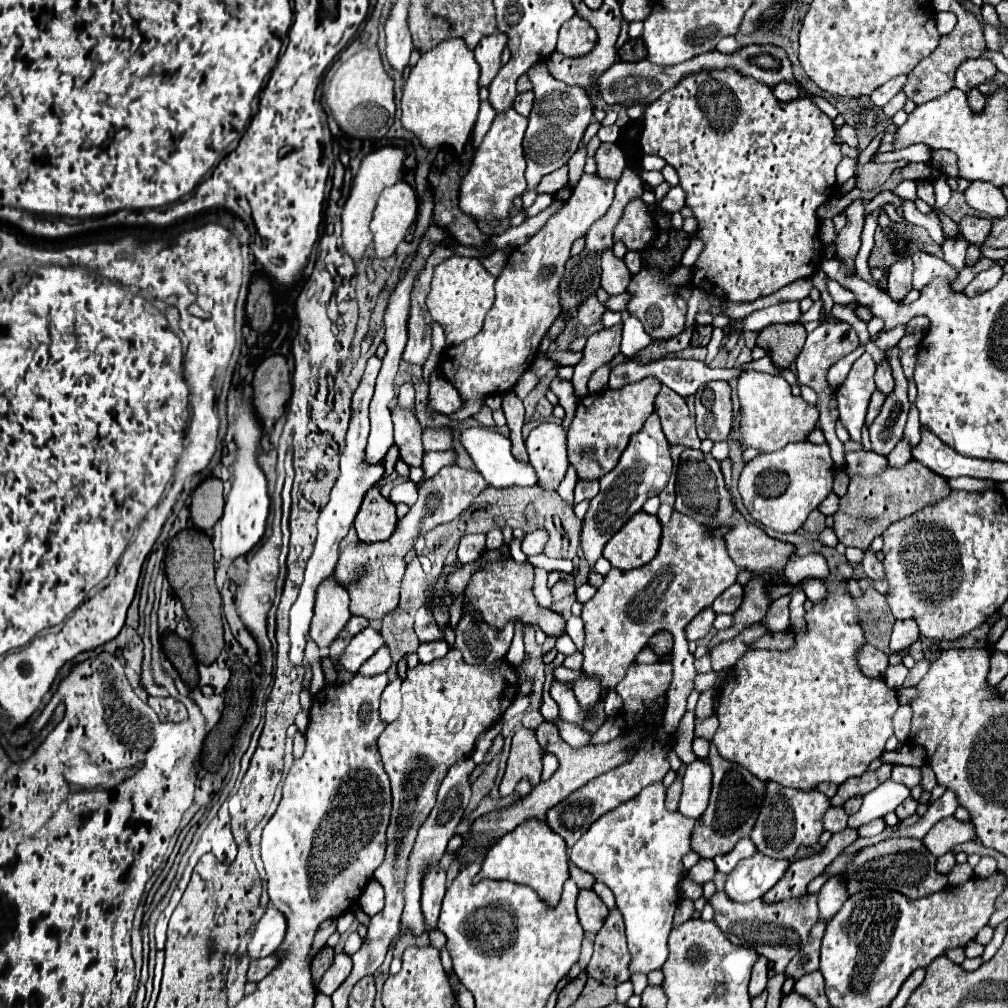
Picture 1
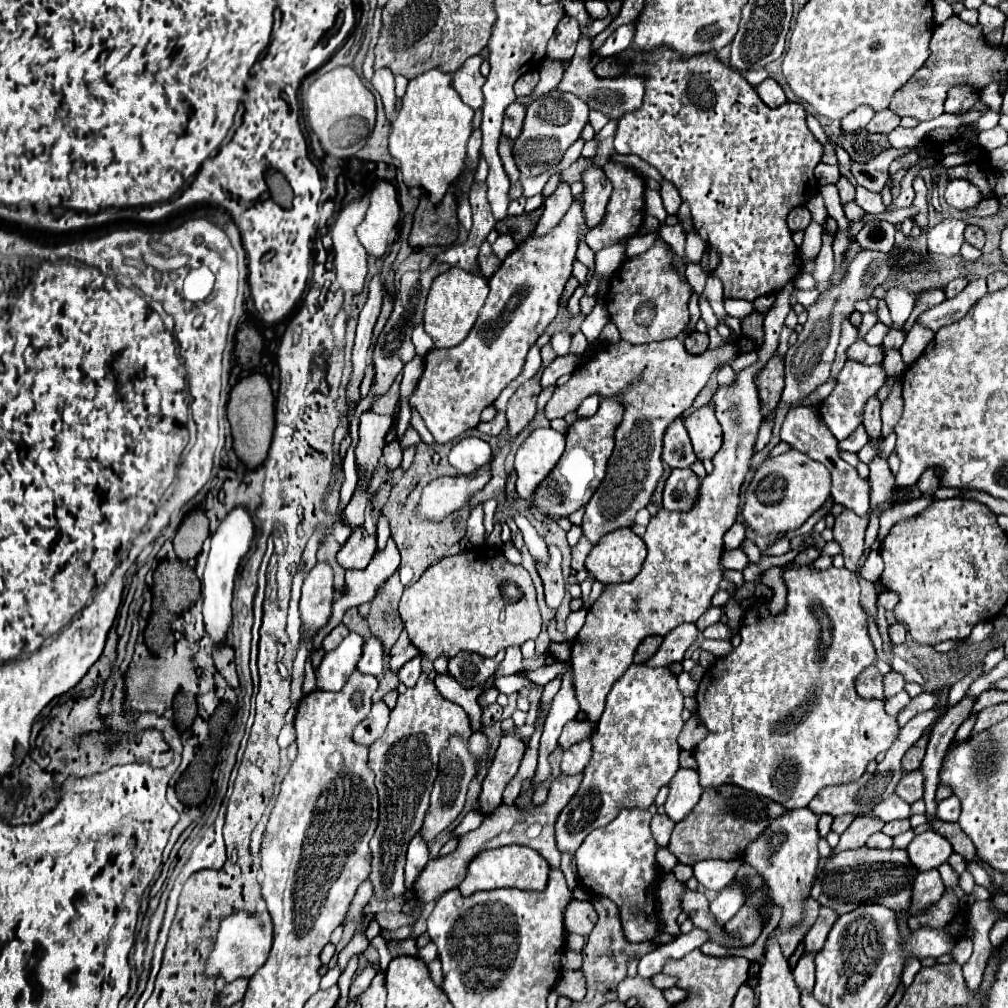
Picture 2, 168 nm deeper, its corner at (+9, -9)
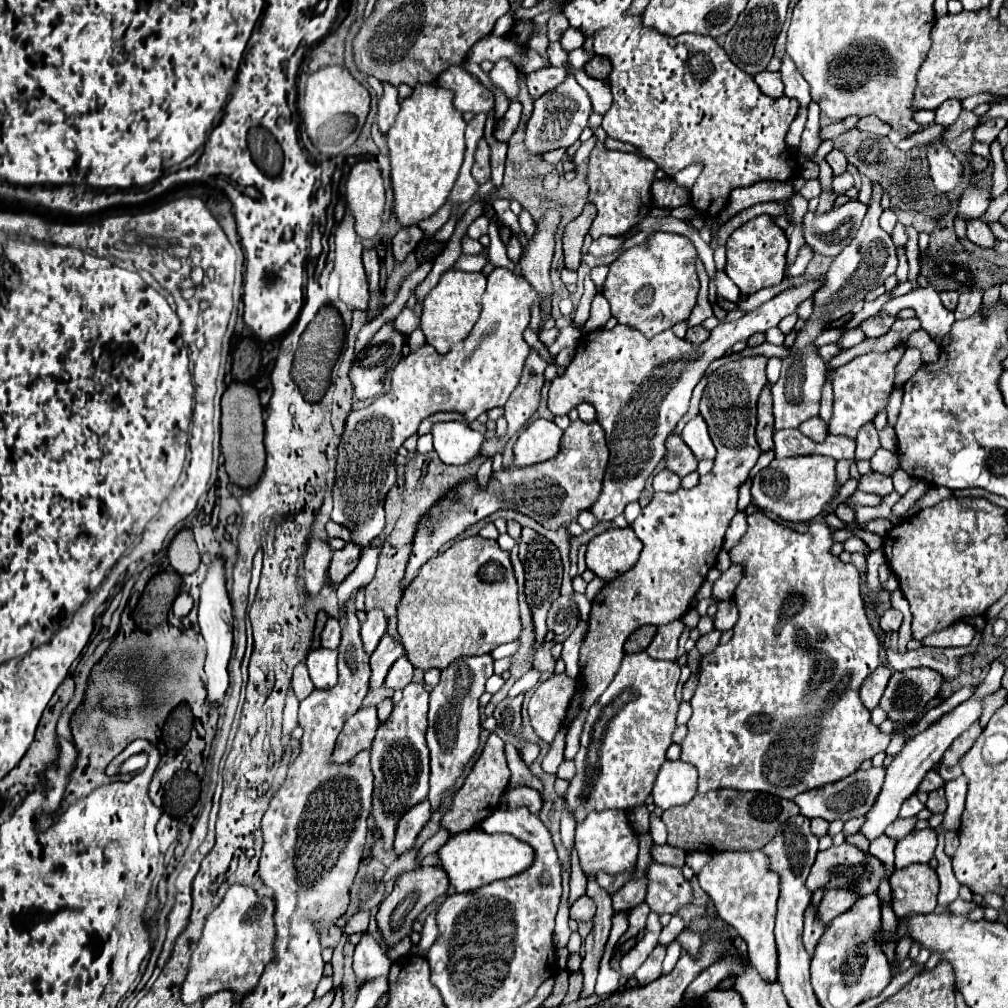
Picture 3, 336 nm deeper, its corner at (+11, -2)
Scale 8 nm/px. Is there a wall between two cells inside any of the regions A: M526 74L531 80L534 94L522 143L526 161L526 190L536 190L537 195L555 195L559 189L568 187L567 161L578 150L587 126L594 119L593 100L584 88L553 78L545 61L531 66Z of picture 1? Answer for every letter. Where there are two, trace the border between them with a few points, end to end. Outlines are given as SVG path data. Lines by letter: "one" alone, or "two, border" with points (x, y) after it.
A: two, border (565, 165), (550, 171), (538, 183), (535, 189)

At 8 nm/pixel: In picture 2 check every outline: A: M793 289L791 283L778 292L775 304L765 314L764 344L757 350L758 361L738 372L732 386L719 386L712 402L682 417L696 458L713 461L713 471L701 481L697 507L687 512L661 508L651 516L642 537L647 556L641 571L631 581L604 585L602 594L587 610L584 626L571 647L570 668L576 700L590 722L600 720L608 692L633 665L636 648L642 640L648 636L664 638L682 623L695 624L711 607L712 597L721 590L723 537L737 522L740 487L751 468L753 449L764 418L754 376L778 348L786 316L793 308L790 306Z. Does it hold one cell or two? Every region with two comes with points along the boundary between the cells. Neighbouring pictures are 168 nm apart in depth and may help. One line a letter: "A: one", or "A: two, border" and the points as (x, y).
A: two, border (712, 401), (715, 417), (721, 427), (722, 441), (711, 459)

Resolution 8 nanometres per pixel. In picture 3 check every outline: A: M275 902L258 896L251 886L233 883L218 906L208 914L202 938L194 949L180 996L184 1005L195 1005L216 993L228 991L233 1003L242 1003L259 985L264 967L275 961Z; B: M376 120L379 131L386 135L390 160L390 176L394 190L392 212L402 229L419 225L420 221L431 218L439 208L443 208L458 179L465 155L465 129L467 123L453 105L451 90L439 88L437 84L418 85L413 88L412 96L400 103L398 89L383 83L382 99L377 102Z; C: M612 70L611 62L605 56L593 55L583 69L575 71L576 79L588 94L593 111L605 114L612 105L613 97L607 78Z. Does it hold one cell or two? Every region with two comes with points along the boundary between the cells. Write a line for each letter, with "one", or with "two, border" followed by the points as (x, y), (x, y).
A: one
B: two, border (401, 103), (395, 119), (386, 135)
C: two, border (583, 69), (589, 77), (606, 81)

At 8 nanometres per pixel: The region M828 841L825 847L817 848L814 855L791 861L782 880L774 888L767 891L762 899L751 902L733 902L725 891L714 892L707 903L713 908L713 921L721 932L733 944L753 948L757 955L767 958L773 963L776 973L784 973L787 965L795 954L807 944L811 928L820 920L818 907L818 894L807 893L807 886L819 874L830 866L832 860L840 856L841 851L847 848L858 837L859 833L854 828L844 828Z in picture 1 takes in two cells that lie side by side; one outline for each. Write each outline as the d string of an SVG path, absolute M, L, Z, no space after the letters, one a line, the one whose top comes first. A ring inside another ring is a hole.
M844 828L828 841L825 847L817 848L814 855L791 861L782 880L775 884L774 888L767 891L763 901L771 903L780 902L784 899L798 898L807 893L807 886L819 874L830 866L832 860L840 856L841 851L847 848L858 837L859 833L854 828Z
M725 891L714 892L707 903L713 908L713 921L733 944L753 948L757 955L773 963L776 973L784 973L795 954L807 944L811 928L820 920L818 894L806 893L798 898L771 903L763 899L733 902Z

